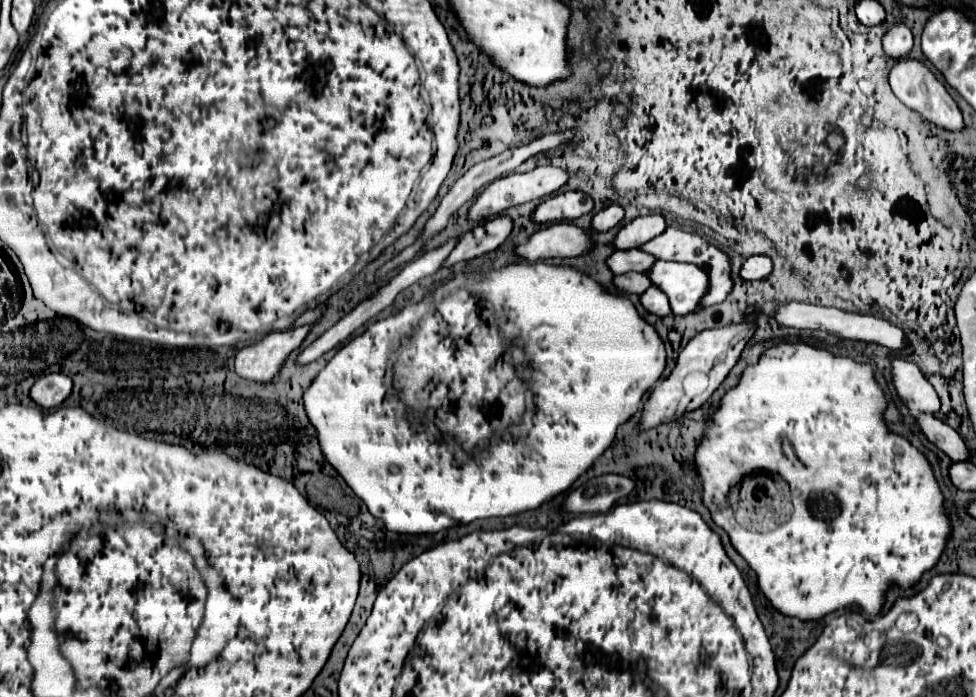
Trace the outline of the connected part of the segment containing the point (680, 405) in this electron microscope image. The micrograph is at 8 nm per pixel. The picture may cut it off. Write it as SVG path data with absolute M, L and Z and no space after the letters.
M737 322L737 324L713 328L713 330L703 330L695 338L691 338L689 344L681 350L677 358L679 362L669 374L669 378L659 382L653 388L649 400L645 402L639 428L647 430L665 422L673 422L677 420L677 410L681 418L685 412L701 408L711 398L711 394L719 388L719 384L725 380L729 370L737 364L745 344L753 338L755 330L757 330L755 322Z

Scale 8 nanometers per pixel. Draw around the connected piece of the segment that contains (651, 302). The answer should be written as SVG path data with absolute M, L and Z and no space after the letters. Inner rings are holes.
M651 286L643 296L641 296L641 304L645 310L649 310L651 314L657 314L657 316L667 316L671 314L671 308L669 308L669 298L665 296L665 292L661 292L659 288Z

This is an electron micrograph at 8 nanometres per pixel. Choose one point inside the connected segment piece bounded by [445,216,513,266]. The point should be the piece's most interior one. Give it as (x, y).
(486, 237)

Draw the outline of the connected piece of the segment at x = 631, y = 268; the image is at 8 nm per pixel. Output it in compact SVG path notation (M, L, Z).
M615 250L613 256L607 260L613 274L625 274L625 272L647 272L657 262L655 256L649 256L649 252L637 250Z

